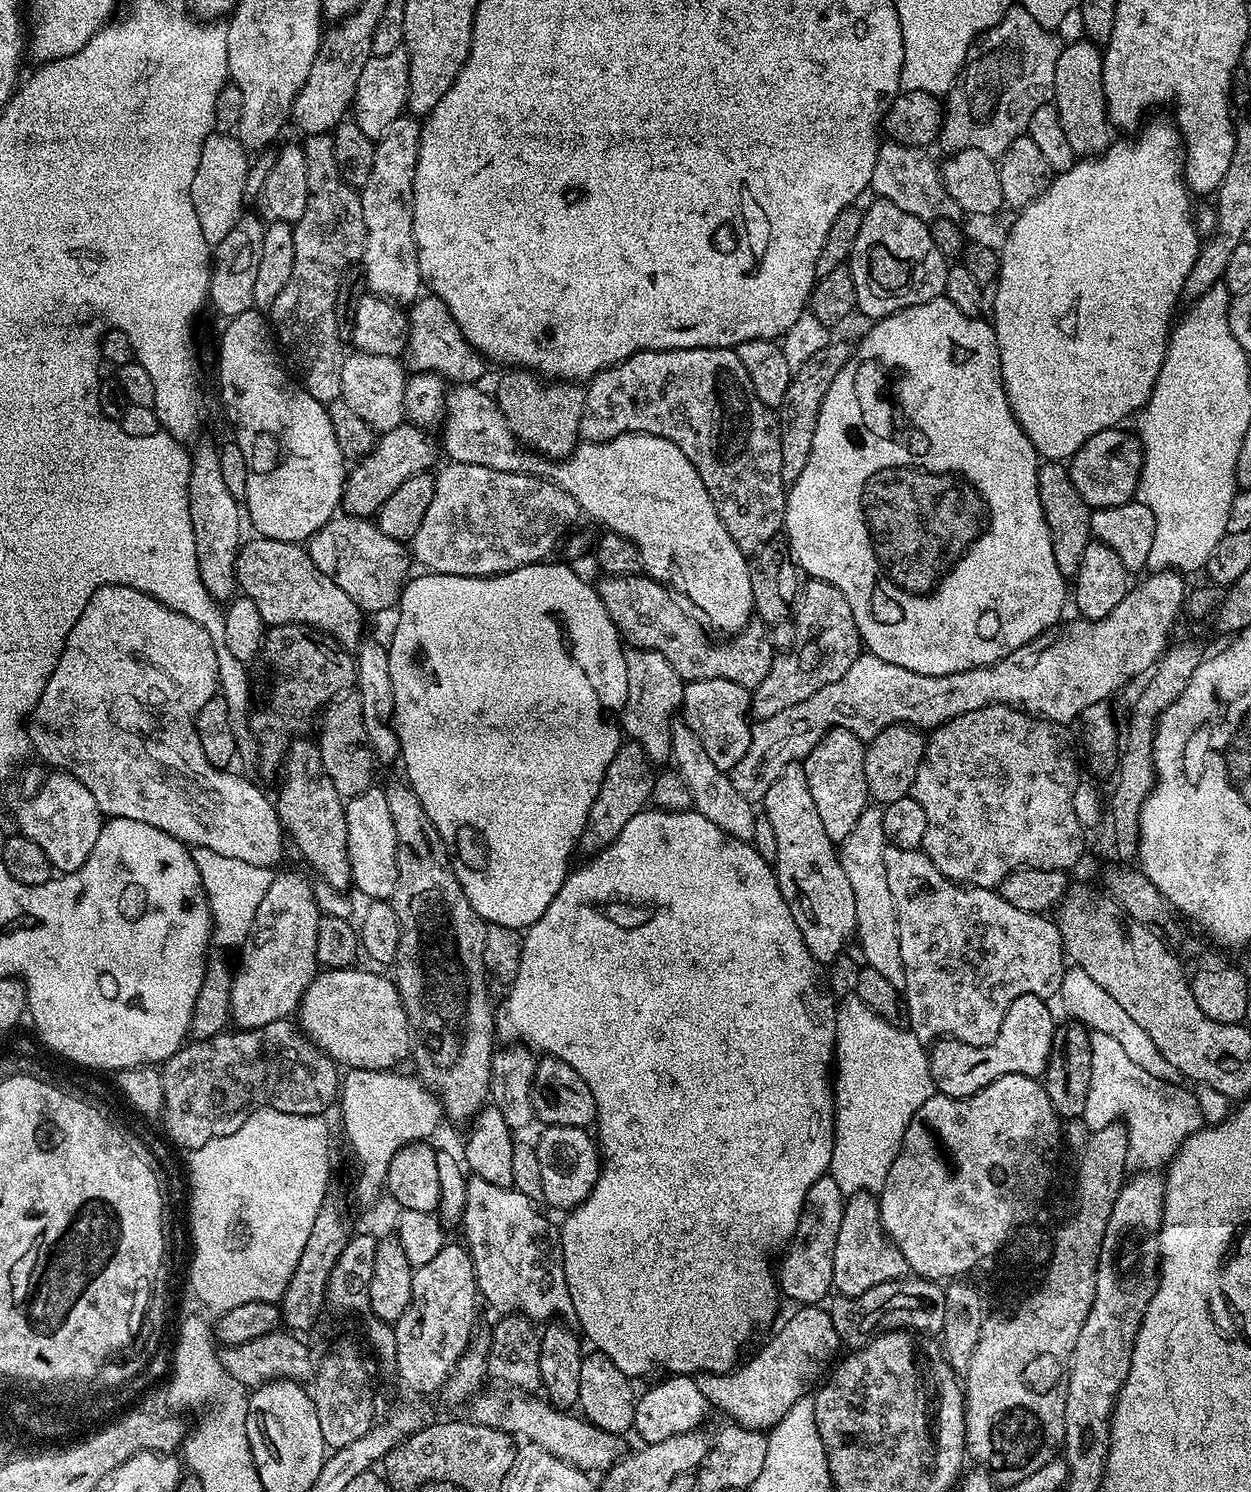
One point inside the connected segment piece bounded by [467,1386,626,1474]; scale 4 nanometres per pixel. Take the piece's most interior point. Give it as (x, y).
(579, 1444)

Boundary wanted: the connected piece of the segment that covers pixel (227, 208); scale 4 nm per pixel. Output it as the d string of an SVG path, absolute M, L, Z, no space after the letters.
M213 131L206 138L202 146L202 158L198 158L198 170L194 170L194 182L192 183L192 201L194 202L194 214L198 214L198 226L202 226L202 234L209 246L215 246L234 230L239 222L246 205L243 200L243 191L246 185L246 174L250 165L250 152L240 143L235 135L227 132Z

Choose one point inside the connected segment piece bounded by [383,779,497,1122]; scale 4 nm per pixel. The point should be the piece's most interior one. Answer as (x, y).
(440, 974)

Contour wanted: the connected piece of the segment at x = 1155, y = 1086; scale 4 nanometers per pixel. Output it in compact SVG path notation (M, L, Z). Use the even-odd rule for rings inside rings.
M1092 1032L1089 1040L1090 1094L1086 1094L1086 1110L1082 1117L1085 1128L1097 1132L1102 1130L1102 1126L1110 1126L1122 1121L1128 1132L1127 1167L1136 1174L1163 1169L1180 1148L1182 1141L1188 1136L1193 1136L1205 1123L1196 1101L1195 1091L1187 1092L1184 1088L1174 1088L1178 1086L1162 1086L1162 1081L1151 1074L1146 1074L1137 1063L1133 1063L1133 1060L1129 1059L1122 1050L1120 1043L1107 1034Z

